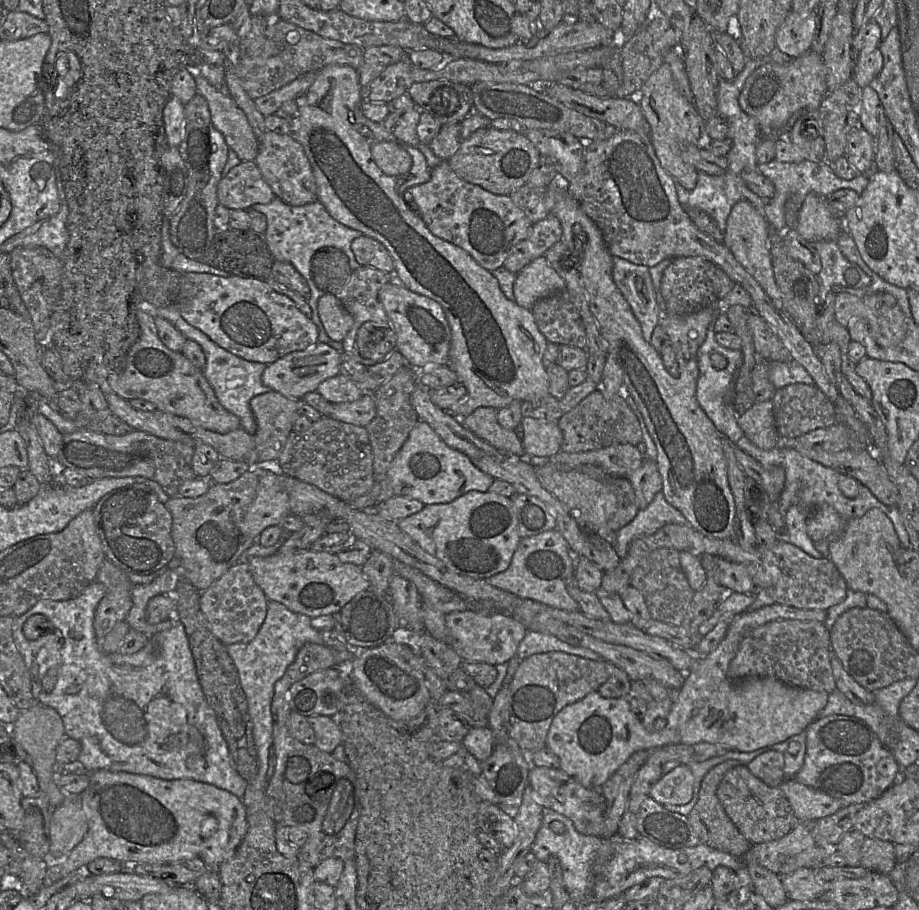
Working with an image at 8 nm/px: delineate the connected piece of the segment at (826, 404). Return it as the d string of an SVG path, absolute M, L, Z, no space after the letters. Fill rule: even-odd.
M794 383L776 389L772 404L775 426L780 436L799 437L838 422L835 405L815 384Z

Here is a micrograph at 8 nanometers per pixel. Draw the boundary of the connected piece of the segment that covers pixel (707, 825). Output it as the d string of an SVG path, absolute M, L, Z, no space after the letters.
M728 760L709 770L701 782L698 801L687 816L694 832L697 834L702 844L731 854L737 858L743 858L752 845L745 839L726 814L717 797L717 789L725 774L732 768L740 765L742 764L738 760Z

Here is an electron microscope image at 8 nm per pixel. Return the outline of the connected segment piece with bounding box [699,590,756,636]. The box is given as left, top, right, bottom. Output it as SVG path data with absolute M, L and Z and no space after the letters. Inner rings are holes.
M728 590L712 616L700 625L699 634L706 635L720 620L730 624L736 615L748 610L755 598L756 590L746 593Z

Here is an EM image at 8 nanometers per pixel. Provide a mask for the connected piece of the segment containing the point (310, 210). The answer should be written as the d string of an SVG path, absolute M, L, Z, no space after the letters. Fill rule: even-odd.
M275 197L268 204L256 204L251 209L262 213L266 217L267 228L263 238L272 258L290 264L307 282L310 289L308 304L312 310L310 319L317 327L318 343L327 344L335 350L343 352L342 343L335 342L327 336L319 318L318 300L326 293L318 289L312 280L311 260L313 255L321 249L336 248L347 256L353 271L359 268L360 265L357 263L351 250L351 243L355 238L363 234L334 220L318 200L303 206L290 206Z

